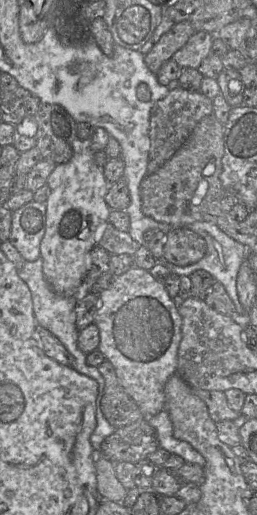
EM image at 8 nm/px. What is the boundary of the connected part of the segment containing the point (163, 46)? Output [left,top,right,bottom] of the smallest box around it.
[144,20,194,74]

